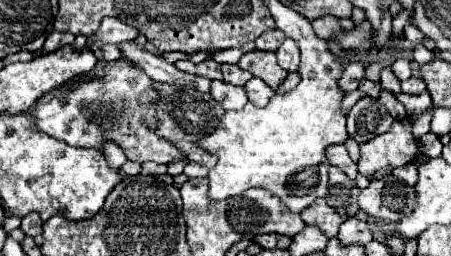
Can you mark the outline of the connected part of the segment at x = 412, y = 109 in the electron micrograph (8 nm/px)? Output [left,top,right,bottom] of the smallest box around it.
[396,91,434,119]

